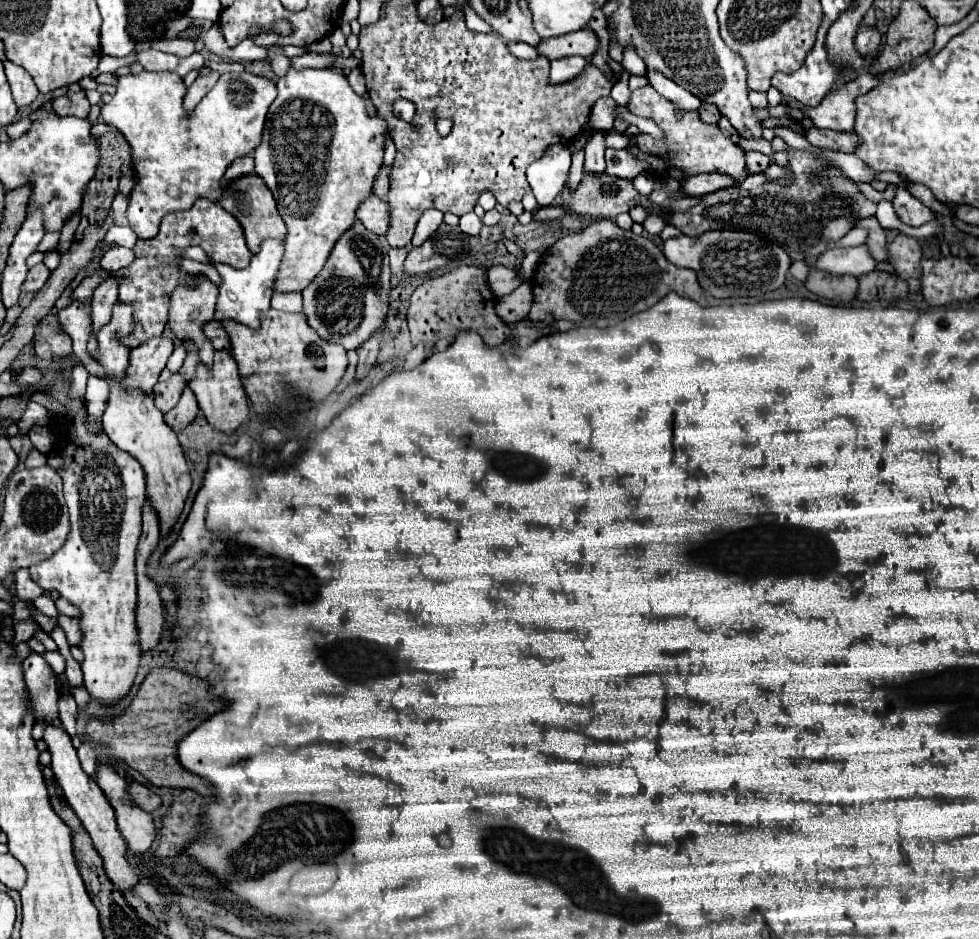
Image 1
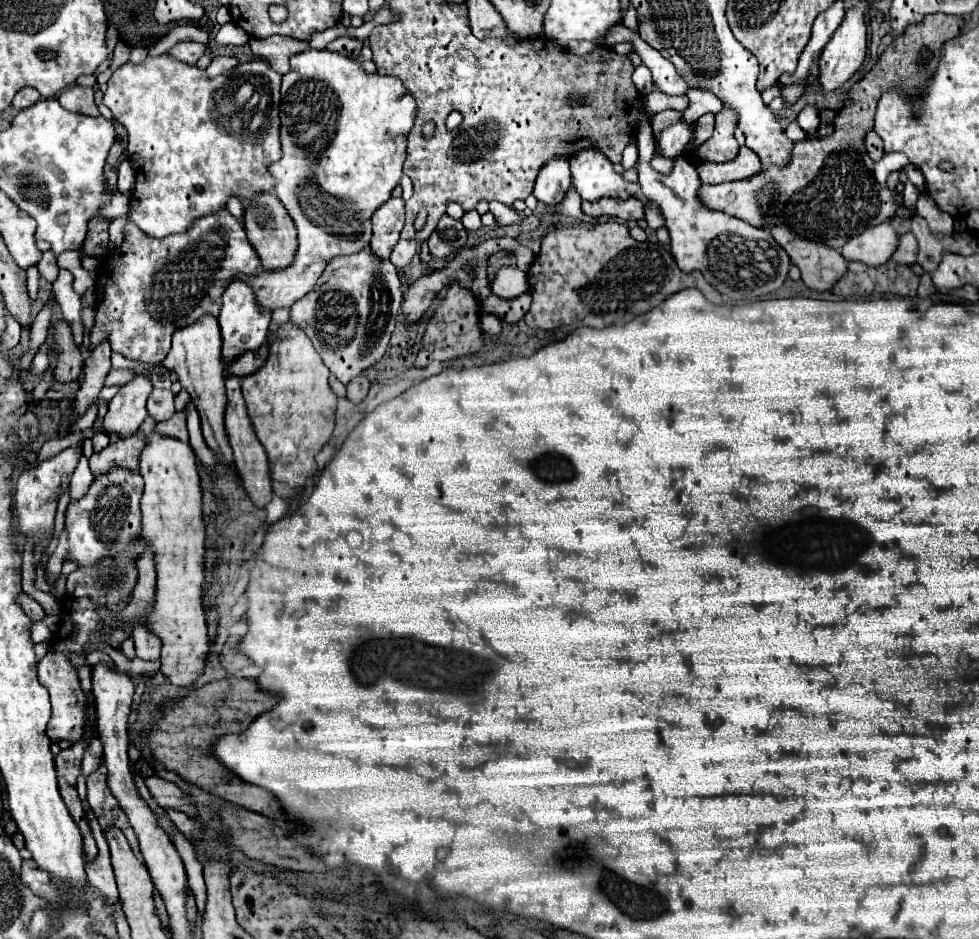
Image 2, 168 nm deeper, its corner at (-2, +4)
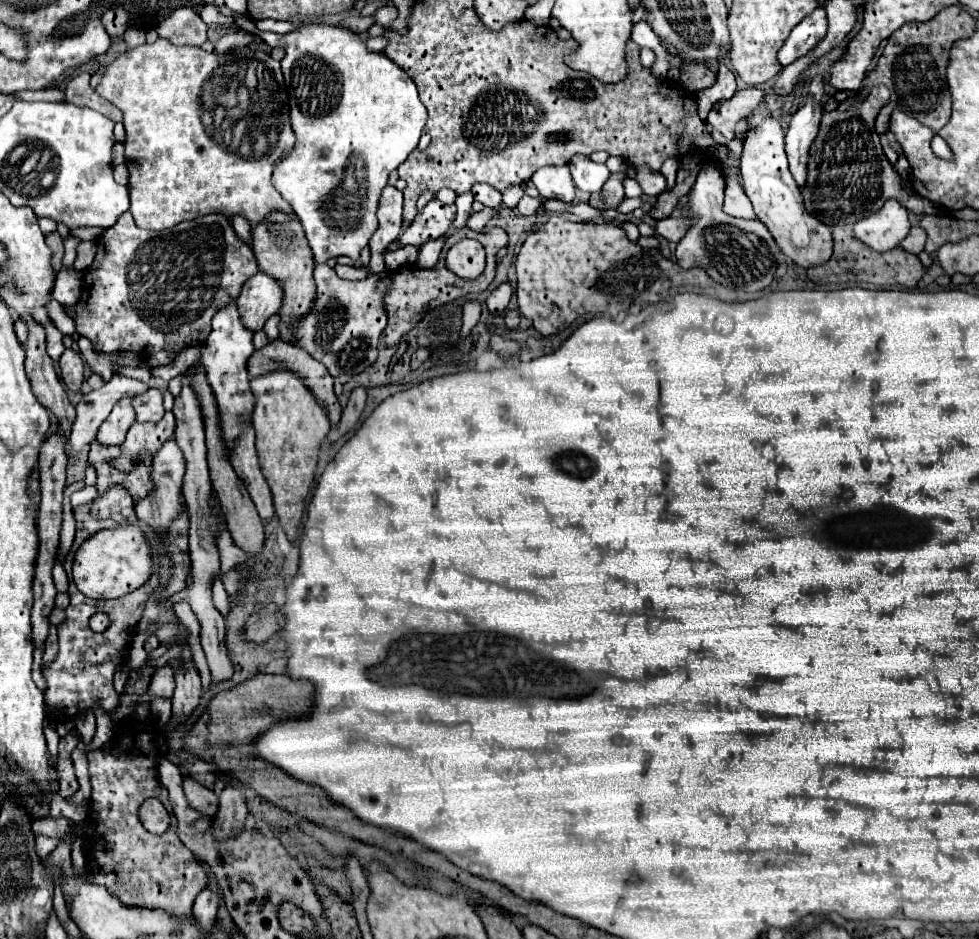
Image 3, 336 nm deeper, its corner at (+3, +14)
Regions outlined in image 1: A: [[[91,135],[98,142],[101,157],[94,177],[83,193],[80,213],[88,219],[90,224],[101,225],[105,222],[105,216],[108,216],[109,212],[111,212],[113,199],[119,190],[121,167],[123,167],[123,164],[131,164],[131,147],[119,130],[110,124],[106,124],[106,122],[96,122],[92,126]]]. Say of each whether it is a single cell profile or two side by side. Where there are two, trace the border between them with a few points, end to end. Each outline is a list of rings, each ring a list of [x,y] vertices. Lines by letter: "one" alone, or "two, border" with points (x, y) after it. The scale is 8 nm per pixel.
A: one

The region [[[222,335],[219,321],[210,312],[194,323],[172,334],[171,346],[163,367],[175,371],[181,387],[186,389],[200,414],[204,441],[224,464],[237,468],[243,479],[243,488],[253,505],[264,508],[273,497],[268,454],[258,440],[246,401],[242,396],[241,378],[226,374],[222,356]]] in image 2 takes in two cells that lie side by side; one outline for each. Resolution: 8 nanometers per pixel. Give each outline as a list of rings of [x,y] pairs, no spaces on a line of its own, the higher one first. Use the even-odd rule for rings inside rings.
[[[210,312],[195,320],[194,323],[172,334],[171,346],[166,358],[163,359],[163,367],[175,371],[181,387],[186,389],[195,408],[200,414],[201,431],[204,441],[214,454],[224,464],[233,465],[233,452],[231,451],[226,430],[224,427],[224,412],[227,403],[225,389],[225,362],[222,356],[222,335],[219,321]]]
[[[226,374],[225,389],[227,403],[224,412],[224,427],[231,451],[233,452],[233,467],[237,468],[237,472],[243,479],[243,488],[245,488],[245,492],[247,492],[253,505],[264,508],[271,500],[271,497],[273,497],[268,454],[258,440],[252,420],[248,415],[246,401],[241,391],[241,378],[236,375]]]

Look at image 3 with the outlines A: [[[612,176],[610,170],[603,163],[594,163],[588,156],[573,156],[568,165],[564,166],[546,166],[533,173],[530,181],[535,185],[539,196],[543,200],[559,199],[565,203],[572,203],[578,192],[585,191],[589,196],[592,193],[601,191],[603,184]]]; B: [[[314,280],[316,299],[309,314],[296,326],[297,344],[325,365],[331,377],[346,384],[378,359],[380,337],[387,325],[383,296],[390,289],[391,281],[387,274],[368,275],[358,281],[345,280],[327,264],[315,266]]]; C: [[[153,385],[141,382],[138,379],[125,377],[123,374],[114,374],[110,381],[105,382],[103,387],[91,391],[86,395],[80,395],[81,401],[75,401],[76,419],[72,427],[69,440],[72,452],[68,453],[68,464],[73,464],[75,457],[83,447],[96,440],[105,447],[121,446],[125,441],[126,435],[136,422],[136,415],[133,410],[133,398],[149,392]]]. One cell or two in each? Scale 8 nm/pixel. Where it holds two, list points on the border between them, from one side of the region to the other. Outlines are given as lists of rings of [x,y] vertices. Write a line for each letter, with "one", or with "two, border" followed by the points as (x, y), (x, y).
A: two, border (568, 165), (572, 179), (577, 192)
B: one
C: two, border (132, 398), (125, 395), (112, 407), (98, 427), (96, 439)

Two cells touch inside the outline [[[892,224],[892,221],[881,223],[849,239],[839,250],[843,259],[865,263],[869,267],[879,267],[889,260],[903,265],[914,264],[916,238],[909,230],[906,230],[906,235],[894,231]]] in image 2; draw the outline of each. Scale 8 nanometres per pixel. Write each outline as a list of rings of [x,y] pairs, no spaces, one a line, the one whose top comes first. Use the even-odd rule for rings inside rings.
[[[892,221],[871,227],[849,239],[839,250],[846,262],[860,262],[869,267],[879,267],[891,260],[899,242],[899,231],[894,231]]]
[[[906,230],[906,235],[903,232],[899,233],[899,242],[891,256],[891,260],[898,264],[909,265],[915,263],[917,254],[917,241],[913,234]]]

